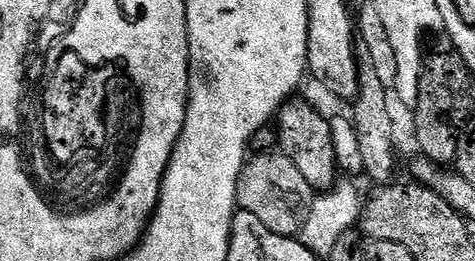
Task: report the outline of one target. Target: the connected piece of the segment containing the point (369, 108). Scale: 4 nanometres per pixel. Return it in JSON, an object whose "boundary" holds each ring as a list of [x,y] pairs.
{"boundary":[[[356,45],[355,57],[359,60],[359,95],[353,100],[356,110],[353,129],[359,141],[359,158],[363,161],[364,172],[373,181],[379,182],[375,184],[387,184],[395,174],[395,122],[391,119],[391,102],[387,99],[389,89],[377,76],[369,48]]]}

